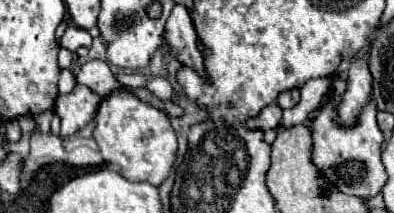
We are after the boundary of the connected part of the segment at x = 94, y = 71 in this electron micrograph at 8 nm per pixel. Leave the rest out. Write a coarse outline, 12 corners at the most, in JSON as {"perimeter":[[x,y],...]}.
{"perimeter":[[87,61],[77,83],[103,99],[125,89],[105,61]]}

